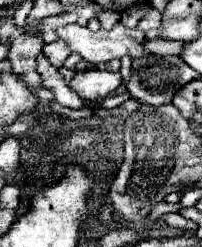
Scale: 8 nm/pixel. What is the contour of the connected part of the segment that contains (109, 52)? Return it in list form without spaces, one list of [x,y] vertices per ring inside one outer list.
[[[121,22],[113,26],[113,30],[97,30],[91,32],[89,28],[69,24],[57,30],[59,38],[69,42],[71,52],[79,52],[83,60],[89,62],[111,62],[113,58],[129,56],[141,58],[147,54],[143,48],[145,34],[137,28],[125,28]]]

